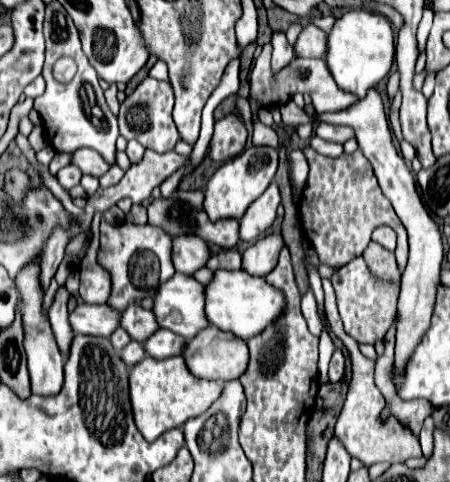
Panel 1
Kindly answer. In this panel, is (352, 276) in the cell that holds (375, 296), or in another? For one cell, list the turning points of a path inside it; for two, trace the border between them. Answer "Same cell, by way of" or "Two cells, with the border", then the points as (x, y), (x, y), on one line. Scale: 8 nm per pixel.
Same cell, by way of (368, 281)

